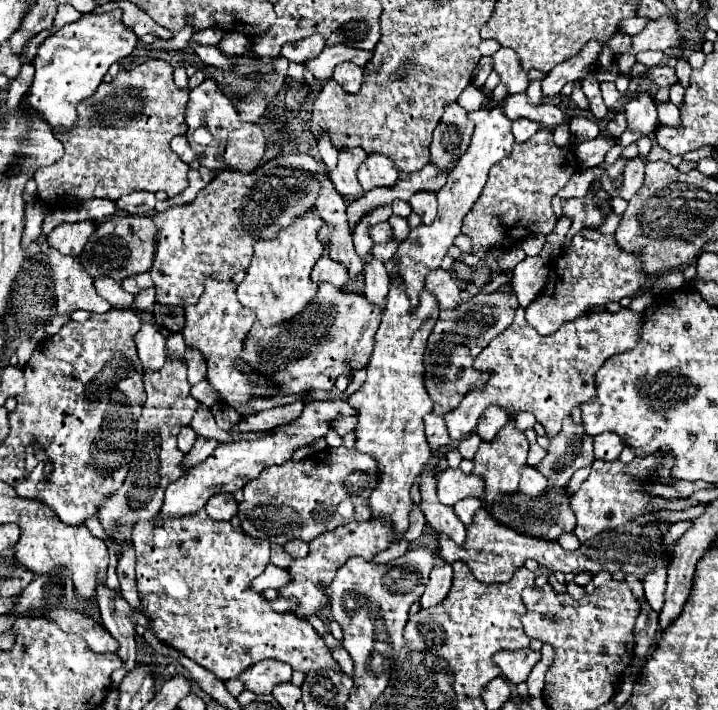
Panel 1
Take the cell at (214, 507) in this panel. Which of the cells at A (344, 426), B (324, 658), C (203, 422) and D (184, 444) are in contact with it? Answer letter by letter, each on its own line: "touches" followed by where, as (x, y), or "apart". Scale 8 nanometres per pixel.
A: apart
B: touches (213, 518)
C: apart
D: apart

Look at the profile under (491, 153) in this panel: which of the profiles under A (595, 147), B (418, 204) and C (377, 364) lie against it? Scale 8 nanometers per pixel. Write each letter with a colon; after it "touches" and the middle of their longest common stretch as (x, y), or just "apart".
A: apart
B: touches (436, 212)
C: touches (408, 297)

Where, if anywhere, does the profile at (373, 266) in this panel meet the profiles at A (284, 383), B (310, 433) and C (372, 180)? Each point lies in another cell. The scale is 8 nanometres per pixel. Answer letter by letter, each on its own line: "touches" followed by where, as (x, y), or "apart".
A: touches (371, 301)
B: apart
C: apart

